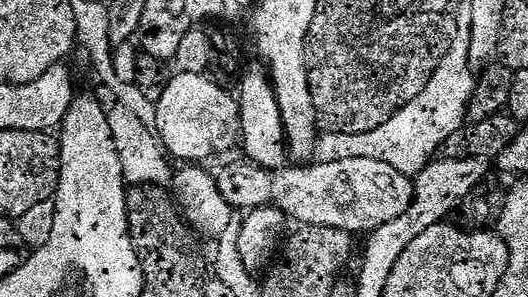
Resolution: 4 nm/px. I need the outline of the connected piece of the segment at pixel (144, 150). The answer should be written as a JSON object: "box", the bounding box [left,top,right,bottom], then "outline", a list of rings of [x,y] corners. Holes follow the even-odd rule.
{"box":[107,53,173,186],"outline":[[[115,53],[113,63],[116,77],[109,91],[114,97],[114,104],[107,109],[107,115],[111,132],[117,144],[117,151],[123,154],[126,180],[132,184],[133,182],[153,183],[154,186],[162,186],[172,178],[173,169],[170,169],[165,161],[166,156],[163,154],[158,140],[152,137],[150,122],[143,121],[142,117],[139,116],[139,99],[142,97],[143,91],[136,83],[136,77],[123,77],[123,73],[119,73],[119,57]],[[150,135],[152,139],[144,143]]]}

